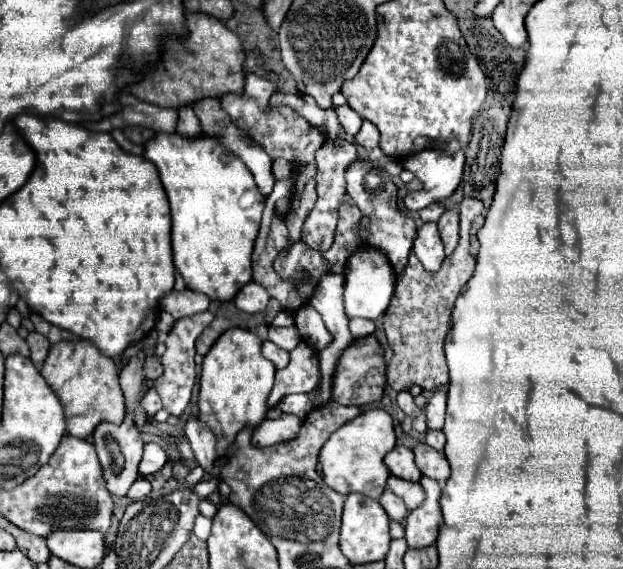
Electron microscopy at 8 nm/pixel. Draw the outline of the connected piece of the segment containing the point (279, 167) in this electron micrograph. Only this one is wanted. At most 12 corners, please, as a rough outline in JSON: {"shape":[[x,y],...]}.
{"shape":[[275,159],[272,172],[276,180],[288,180],[291,164]]}

